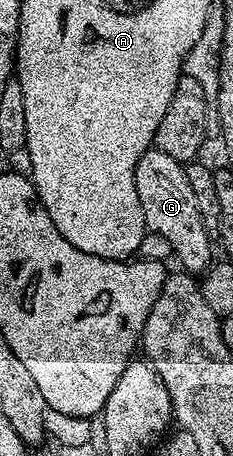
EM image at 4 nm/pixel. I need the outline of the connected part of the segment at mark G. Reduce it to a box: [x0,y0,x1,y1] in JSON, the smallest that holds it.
[135,147,215,274]

